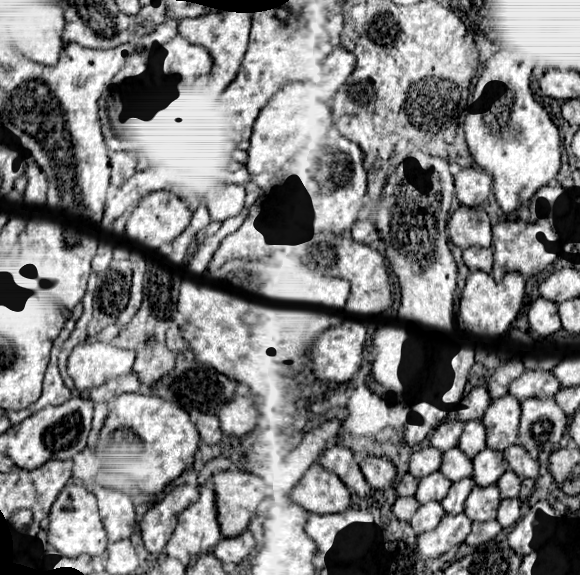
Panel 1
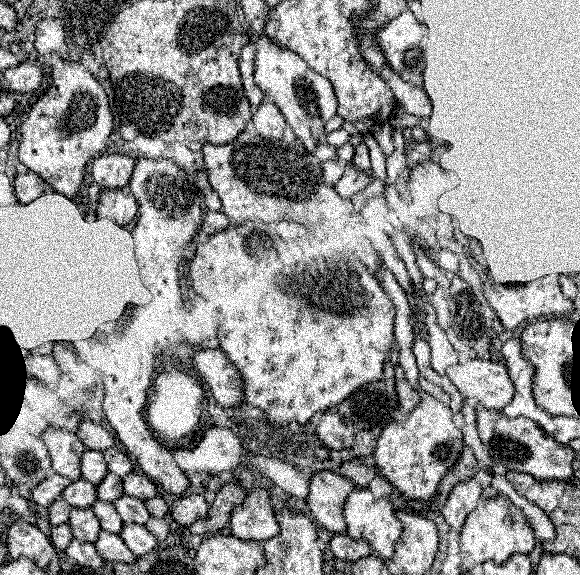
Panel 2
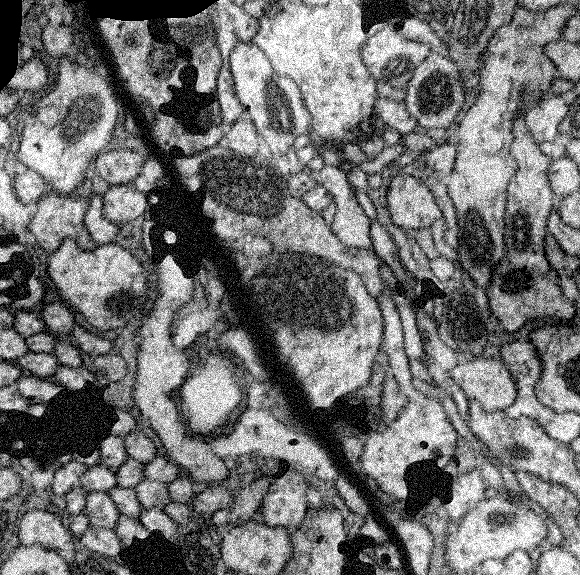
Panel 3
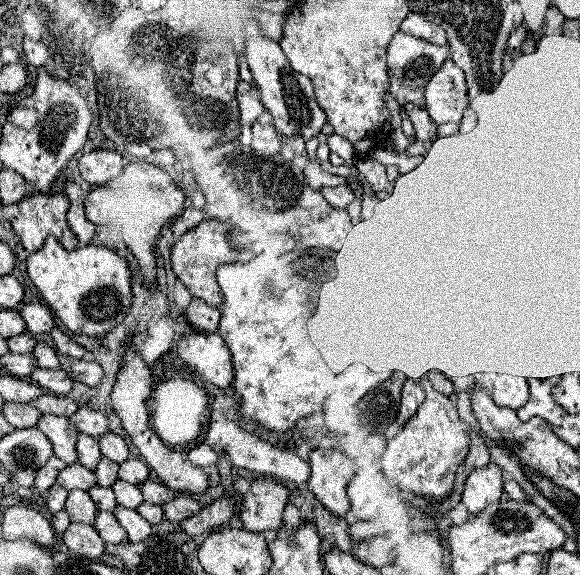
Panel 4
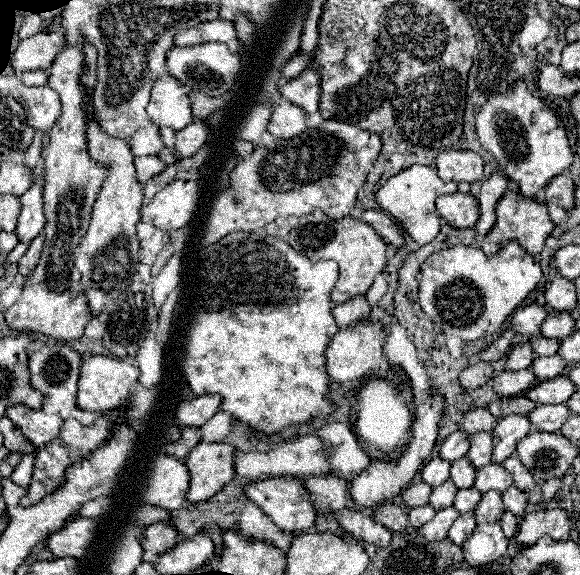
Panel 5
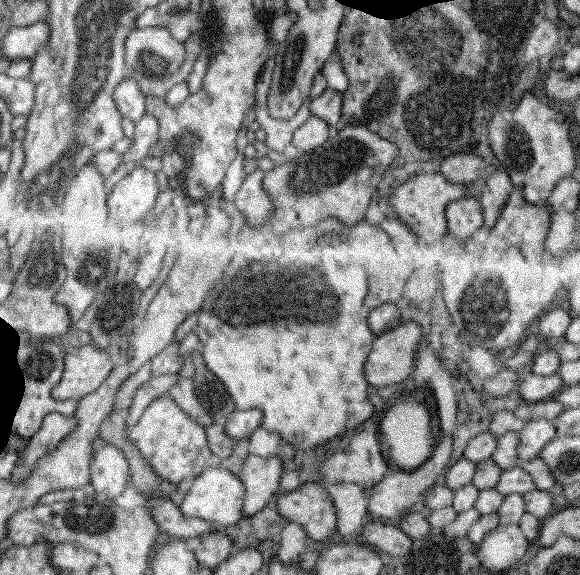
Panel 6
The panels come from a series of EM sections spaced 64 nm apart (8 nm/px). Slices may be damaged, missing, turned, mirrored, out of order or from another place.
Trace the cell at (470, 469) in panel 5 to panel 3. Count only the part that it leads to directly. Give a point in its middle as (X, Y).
(130, 475)

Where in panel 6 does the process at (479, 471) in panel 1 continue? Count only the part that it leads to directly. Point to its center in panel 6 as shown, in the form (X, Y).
(513, 482)

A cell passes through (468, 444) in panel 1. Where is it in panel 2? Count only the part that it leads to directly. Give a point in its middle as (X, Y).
(94, 469)

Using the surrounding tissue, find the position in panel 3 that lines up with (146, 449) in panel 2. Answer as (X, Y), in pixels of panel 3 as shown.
(177, 432)

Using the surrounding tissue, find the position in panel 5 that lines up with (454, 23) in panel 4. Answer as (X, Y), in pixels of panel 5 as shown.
(159, 27)

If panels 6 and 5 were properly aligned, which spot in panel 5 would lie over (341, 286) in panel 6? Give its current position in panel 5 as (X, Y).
(309, 277)

